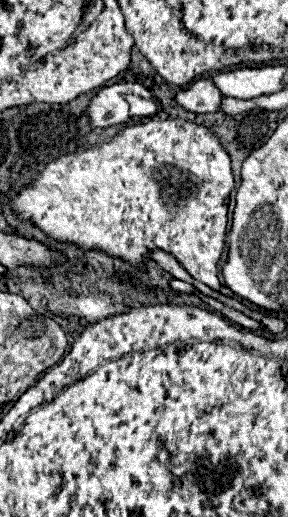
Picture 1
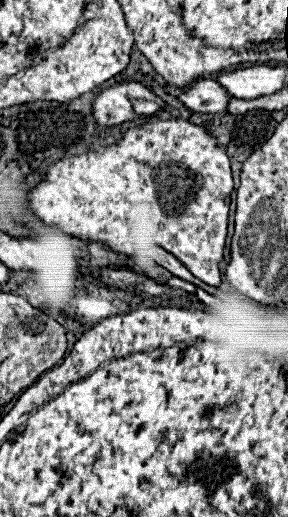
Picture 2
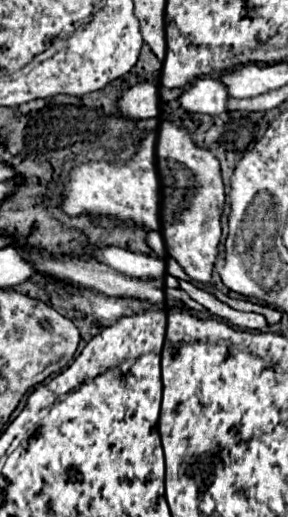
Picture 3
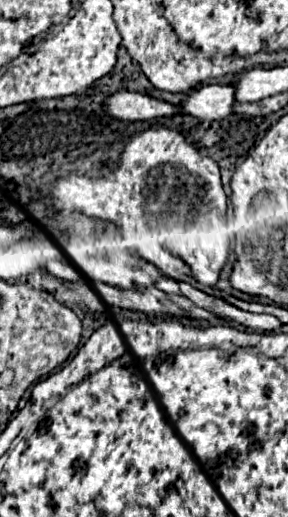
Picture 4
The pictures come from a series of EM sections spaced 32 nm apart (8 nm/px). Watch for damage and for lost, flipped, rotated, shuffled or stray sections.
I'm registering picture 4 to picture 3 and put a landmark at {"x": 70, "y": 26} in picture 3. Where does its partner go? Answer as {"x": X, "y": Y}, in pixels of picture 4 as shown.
{"x": 48, "y": 31}

